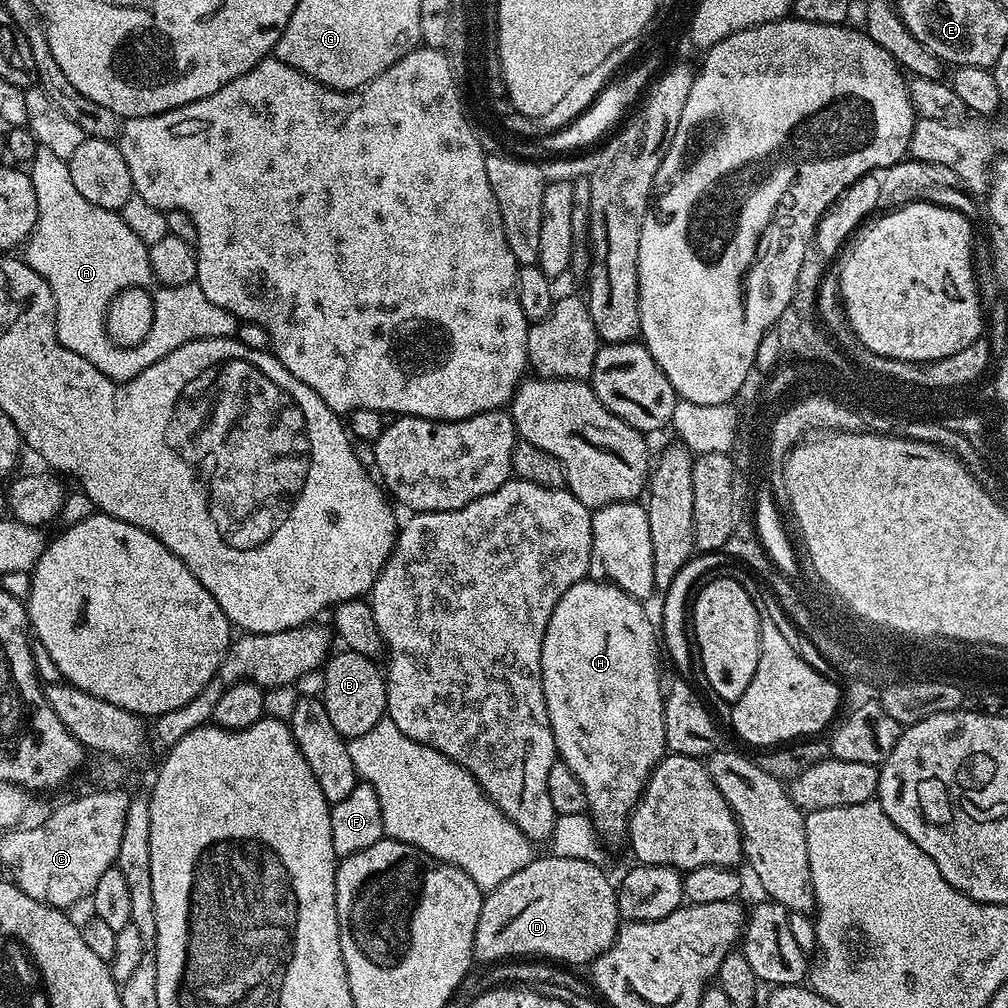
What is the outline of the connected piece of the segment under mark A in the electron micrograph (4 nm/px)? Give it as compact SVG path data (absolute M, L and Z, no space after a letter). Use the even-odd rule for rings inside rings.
M44 147L36 151L36 159L30 165L30 175L32 185L36 191L36 197L38 198L38 218L36 219L34 230L22 245L22 259L24 263L29 264L48 283L50 290L54 294L54 298L56 299L56 333L62 342L62 346L66 346L66 350L74 350L74 354L82 354L82 358L86 358L86 362L98 366L98 370L102 370L102 374L106 374L106 378L123 382L134 378L138 374L142 374L142 370L146 370L146 366L154 366L154 362L158 362L158 358L170 354L170 350L178 350L178 346L182 346L186 342L190 342L191 340L207 340L208 338L218 338L219 336L232 338L237 335L238 321L236 317L230 315L226 310L222 310L222 306L214 306L214 302L210 302L210 298L206 298L206 294L202 294L200 287L193 282L186 286L174 286L173 288L160 286L155 289L155 316L153 318L153 325L150 326L150 332L146 334L146 338L141 344L135 345L133 348L124 348L122 345L118 345L112 341L108 336L105 324L108 308L111 306L112 300L120 292L127 290L127 288L143 288L153 283L154 277L152 275L152 267L150 266L150 258L148 257L149 245L144 244L141 238L138 238L138 235L134 234L133 230L130 230L130 226L123 220L119 211L111 212L102 206L94 206L94 202L86 202L86 198L82 198L82 194L78 194L78 189L74 187L74 182L70 182L68 161L58 158L53 151Z

